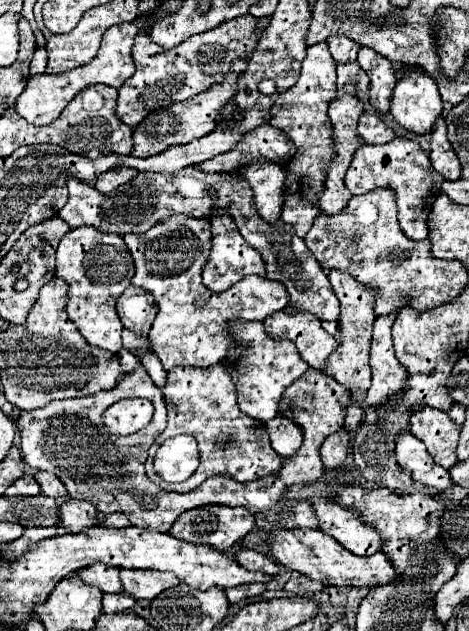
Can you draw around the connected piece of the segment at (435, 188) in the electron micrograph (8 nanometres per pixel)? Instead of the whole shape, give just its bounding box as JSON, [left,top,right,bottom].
[345,137,443,241]

